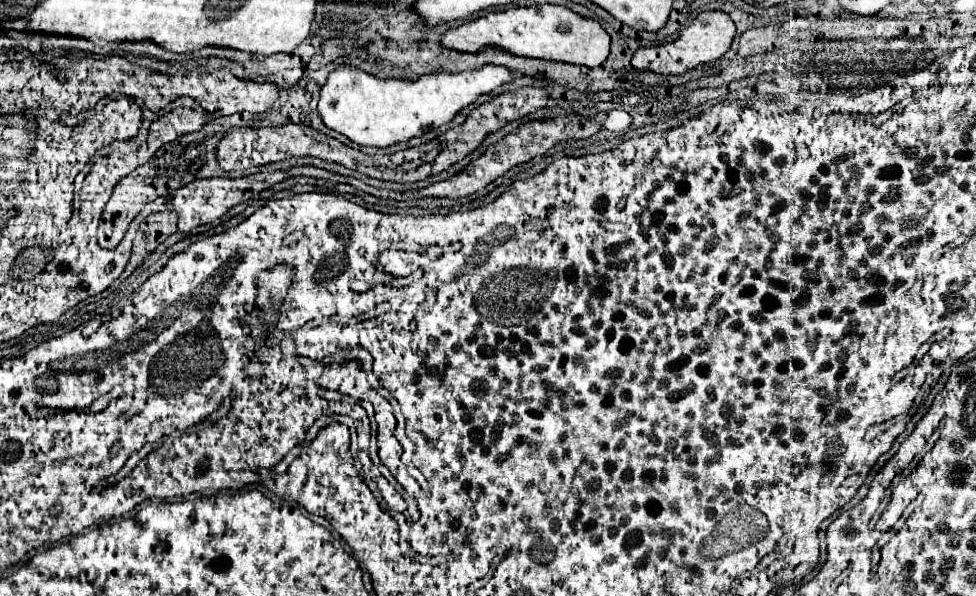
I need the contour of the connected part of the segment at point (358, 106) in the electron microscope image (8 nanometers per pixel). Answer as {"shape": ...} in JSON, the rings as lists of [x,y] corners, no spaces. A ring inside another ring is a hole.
{"shape":[[[341,63],[329,73],[327,83],[321,87],[317,109],[329,129],[349,137],[351,141],[371,147],[391,147],[399,141],[409,141],[427,129],[441,127],[481,93],[491,93],[509,79],[513,79],[513,75],[501,65],[483,65],[475,71],[461,73],[439,71],[411,81],[399,77],[381,79],[359,67]]]}

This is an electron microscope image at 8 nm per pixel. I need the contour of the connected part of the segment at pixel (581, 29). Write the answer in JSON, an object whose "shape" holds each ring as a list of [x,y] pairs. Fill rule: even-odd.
{"shape":[[[533,5],[513,7],[501,13],[489,13],[461,27],[451,27],[441,35],[441,45],[447,49],[469,53],[477,53],[487,45],[499,45],[501,49],[523,57],[541,57],[551,61],[567,61],[575,65],[597,67],[609,55],[607,39],[611,37],[595,19],[581,17],[563,5]]]}

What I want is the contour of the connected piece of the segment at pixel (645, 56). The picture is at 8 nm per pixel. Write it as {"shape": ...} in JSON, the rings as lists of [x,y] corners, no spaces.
{"shape":[[[705,11],[705,13],[699,13],[699,17],[681,31],[677,41],[657,45],[657,47],[639,47],[631,59],[631,65],[641,71],[655,71],[655,73],[665,73],[665,75],[685,73],[697,65],[711,63],[723,57],[733,41],[733,35],[735,35],[735,25],[727,13]]]}

